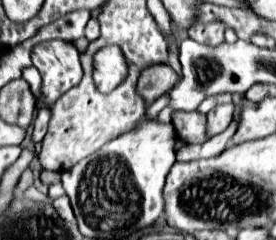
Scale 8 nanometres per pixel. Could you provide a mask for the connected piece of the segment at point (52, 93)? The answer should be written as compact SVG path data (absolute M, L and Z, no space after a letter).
M59 39L36 45L32 49L32 65L42 75L42 99L36 99L36 109L56 103L56 99L64 91L76 87L84 75L80 65L80 53L73 43Z

